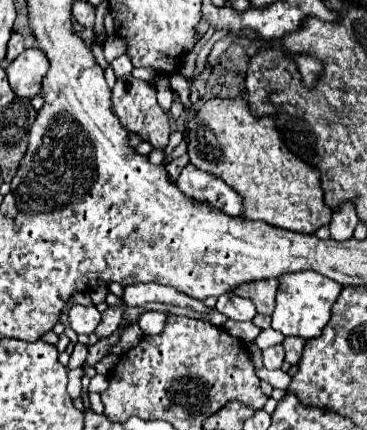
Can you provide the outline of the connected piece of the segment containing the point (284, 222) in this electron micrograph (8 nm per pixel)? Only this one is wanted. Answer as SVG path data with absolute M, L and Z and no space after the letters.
M236 97L234 101L220 101L220 99L206 101L188 123L188 137L190 137L190 145L188 145L190 163L196 169L204 169L206 173L222 177L222 181L226 181L226 185L230 185L244 199L244 209L240 215L242 219L248 221L254 219L264 223L268 221L274 227L282 227L298 233L316 233L320 227L330 225L332 211L326 207L322 199L318 169L310 167L294 153L290 153L290 149L280 139L280 133L276 131L272 117L262 117L262 119L252 117L244 97Z

